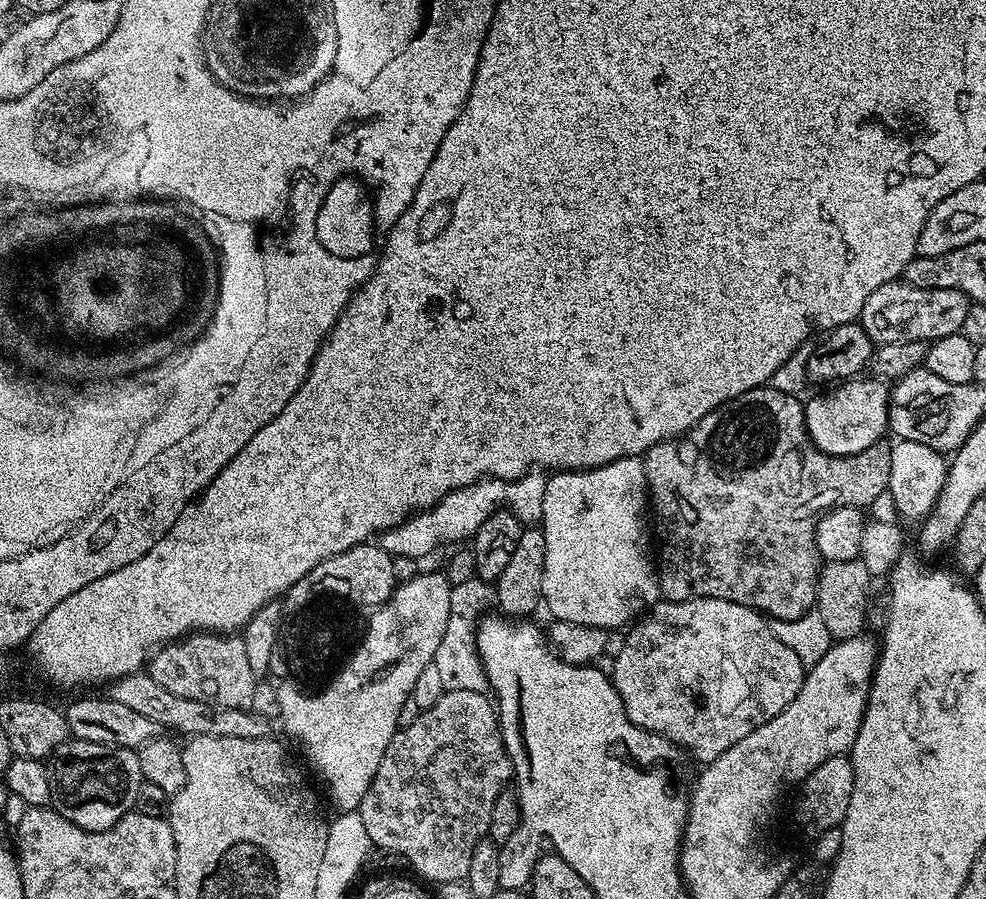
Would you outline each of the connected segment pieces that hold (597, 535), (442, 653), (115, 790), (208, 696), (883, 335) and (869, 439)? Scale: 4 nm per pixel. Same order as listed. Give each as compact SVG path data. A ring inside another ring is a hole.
M627 456L601 468L585 468L583 472L560 470L549 475L547 482L546 502L542 502L542 527L546 538L543 603L546 608L548 604L556 620L605 630L623 629L661 599L658 568L653 553L652 556L648 553L650 524L644 521L644 512L646 516L650 497L643 459Z
M476 577L467 582L453 585L450 594L449 621L446 622L445 633L435 650L433 664L437 667L438 675L445 691L487 689L484 668L476 652L476 629L483 614L496 601L495 587L489 582Z
M69 739L50 757L51 807L62 818L91 832L101 832L114 826L125 814L133 811L141 782L136 752L130 748L112 748L89 740Z
M197 632L163 645L146 665L154 682L166 686L170 694L178 698L194 698L214 706L251 709L254 702L254 686L258 682L250 662L246 658L246 646L236 634Z
M898 279L878 286L878 290L866 298L866 306L862 306L858 323L866 330L868 339L877 345L899 340L931 342L961 331L969 309L968 296L958 290L916 288L913 284Z
M853 378L837 383L827 390L817 391L820 393L812 401L804 404L804 421L808 437L812 439L814 446L818 446L818 450L831 456L849 456L885 439L889 431L889 385L875 378L864 379ZM828 390L829 392L824 392Z

